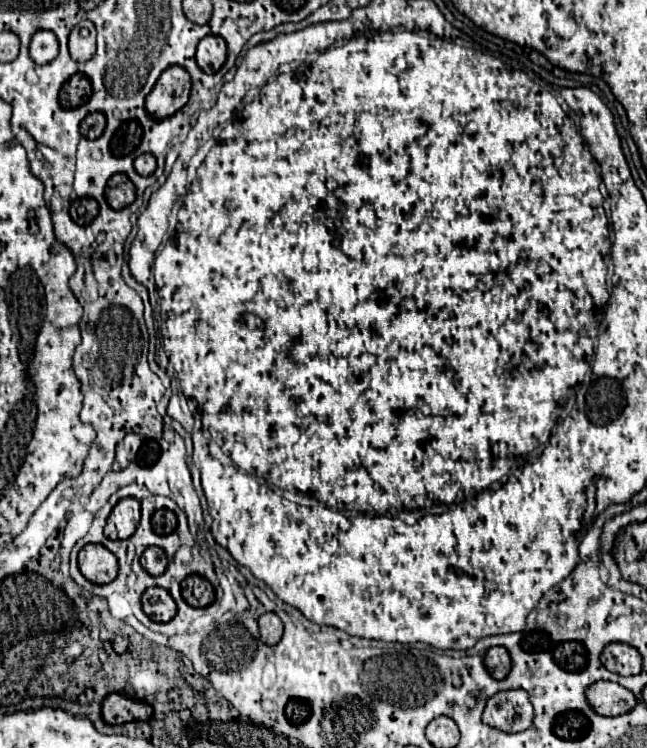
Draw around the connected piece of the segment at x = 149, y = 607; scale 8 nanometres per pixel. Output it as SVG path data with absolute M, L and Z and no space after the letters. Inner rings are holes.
M148 588L142 594L142 608L154 622L170 622L176 616L176 604L168 590L164 588Z

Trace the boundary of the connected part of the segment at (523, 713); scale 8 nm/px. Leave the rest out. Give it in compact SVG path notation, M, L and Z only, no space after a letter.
M504 690L494 694L482 714L482 722L486 726L498 728L502 732L520 732L526 730L534 720L534 708L530 704L528 692Z

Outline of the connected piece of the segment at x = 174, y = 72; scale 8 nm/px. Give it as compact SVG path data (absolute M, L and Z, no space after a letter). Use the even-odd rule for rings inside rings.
M170 66L166 68L154 90L146 96L146 110L162 120L172 116L174 112L178 112L190 96L190 74L186 74L186 70L182 70L182 66Z

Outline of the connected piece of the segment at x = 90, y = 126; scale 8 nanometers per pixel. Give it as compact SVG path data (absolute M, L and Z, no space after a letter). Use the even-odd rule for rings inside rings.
M92 112L80 122L80 134L88 140L96 140L106 128L106 118L102 112Z

